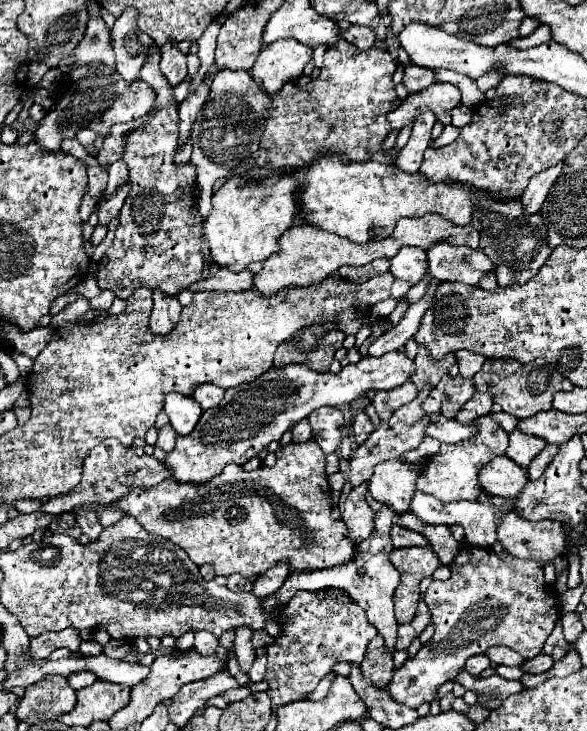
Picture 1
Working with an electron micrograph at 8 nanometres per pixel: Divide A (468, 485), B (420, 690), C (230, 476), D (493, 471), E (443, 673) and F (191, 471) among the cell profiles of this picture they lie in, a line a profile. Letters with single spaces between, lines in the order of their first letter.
A
B E
C
D
F

